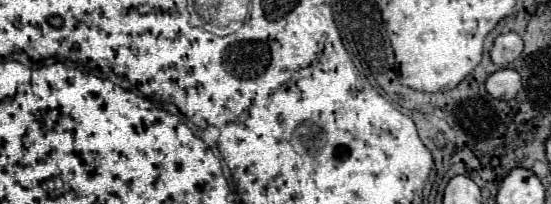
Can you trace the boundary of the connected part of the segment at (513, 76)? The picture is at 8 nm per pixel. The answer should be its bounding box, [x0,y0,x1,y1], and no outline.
[486,69,522,101]

